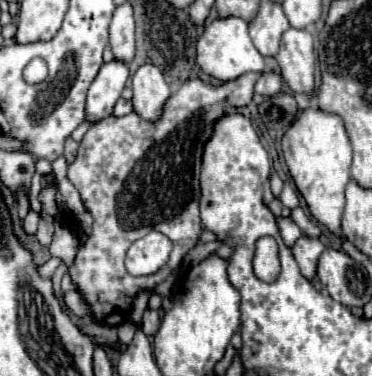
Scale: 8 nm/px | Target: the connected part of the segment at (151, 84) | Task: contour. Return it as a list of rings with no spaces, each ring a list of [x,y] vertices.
[[[145,64],[137,70],[133,76],[133,110],[143,120],[157,120],[169,96],[171,88],[157,66]]]

